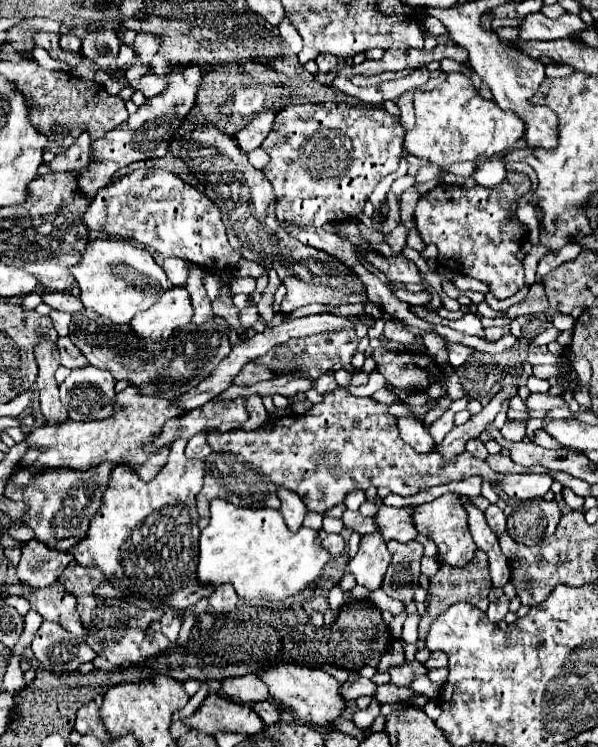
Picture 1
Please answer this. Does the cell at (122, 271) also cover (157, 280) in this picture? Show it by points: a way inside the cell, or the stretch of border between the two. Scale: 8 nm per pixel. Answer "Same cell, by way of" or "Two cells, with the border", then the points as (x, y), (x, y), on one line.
Same cell, by way of (140, 277)

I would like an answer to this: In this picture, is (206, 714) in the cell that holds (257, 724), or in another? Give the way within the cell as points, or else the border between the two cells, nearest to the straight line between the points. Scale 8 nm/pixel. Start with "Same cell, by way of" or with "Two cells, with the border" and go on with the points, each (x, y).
Same cell, by way of (231, 713)

